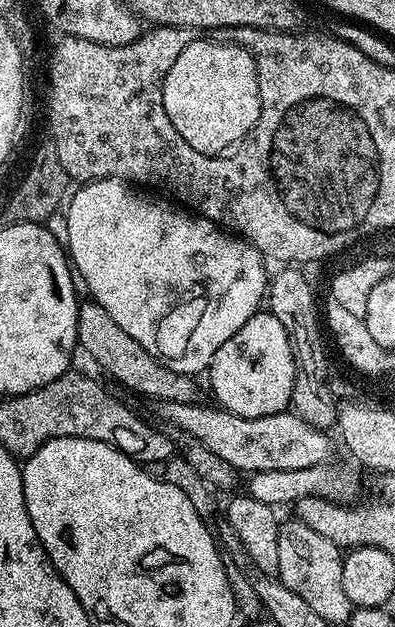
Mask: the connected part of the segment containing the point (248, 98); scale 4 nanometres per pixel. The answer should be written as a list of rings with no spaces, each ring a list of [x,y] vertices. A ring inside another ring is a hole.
[[[194,38],[163,82],[163,106],[178,134],[204,156],[223,155],[252,131],[261,114],[260,68],[243,45]]]

